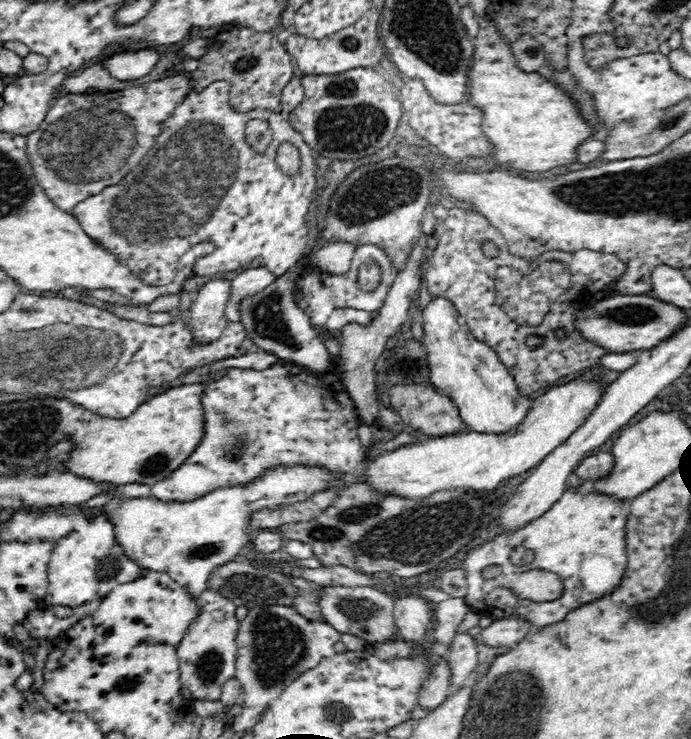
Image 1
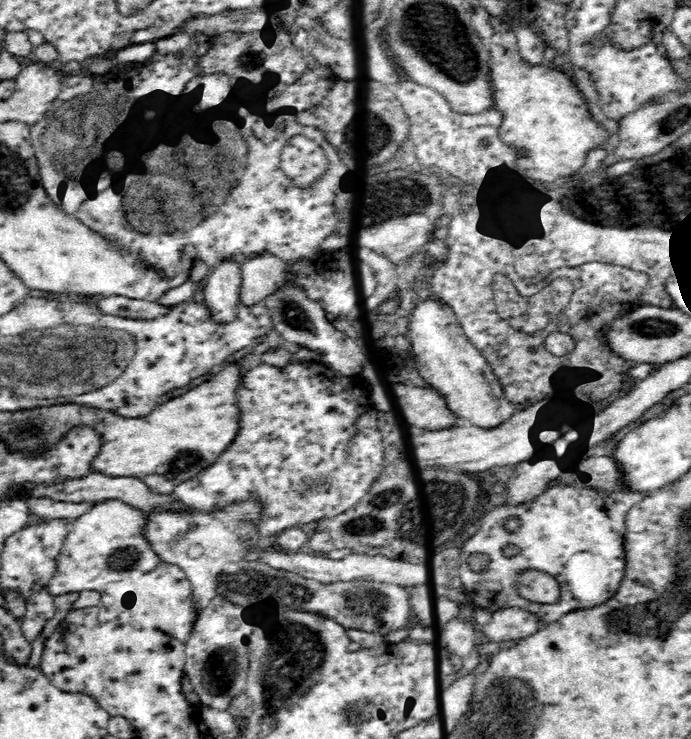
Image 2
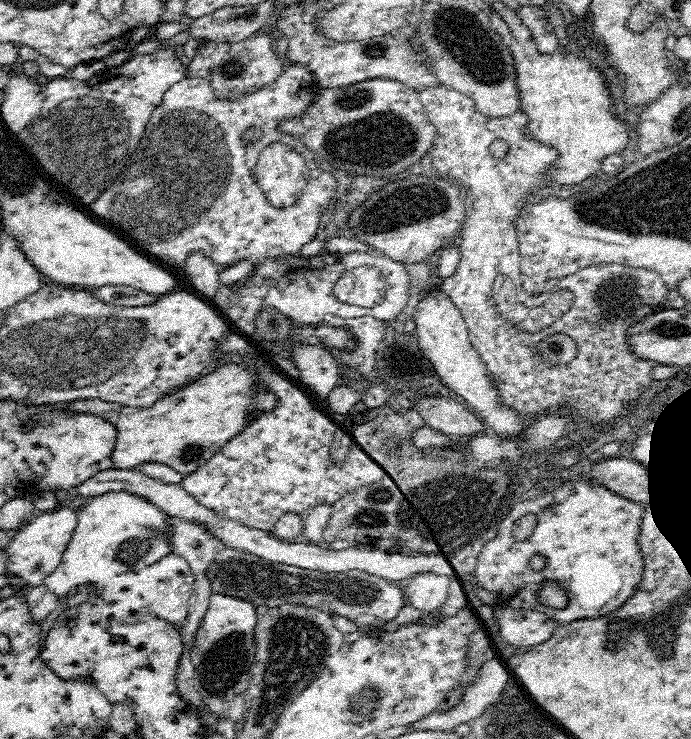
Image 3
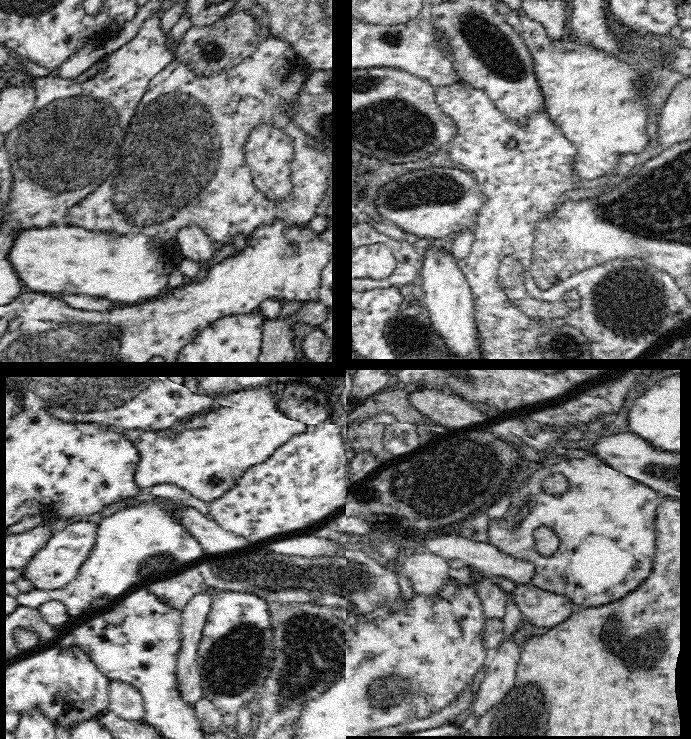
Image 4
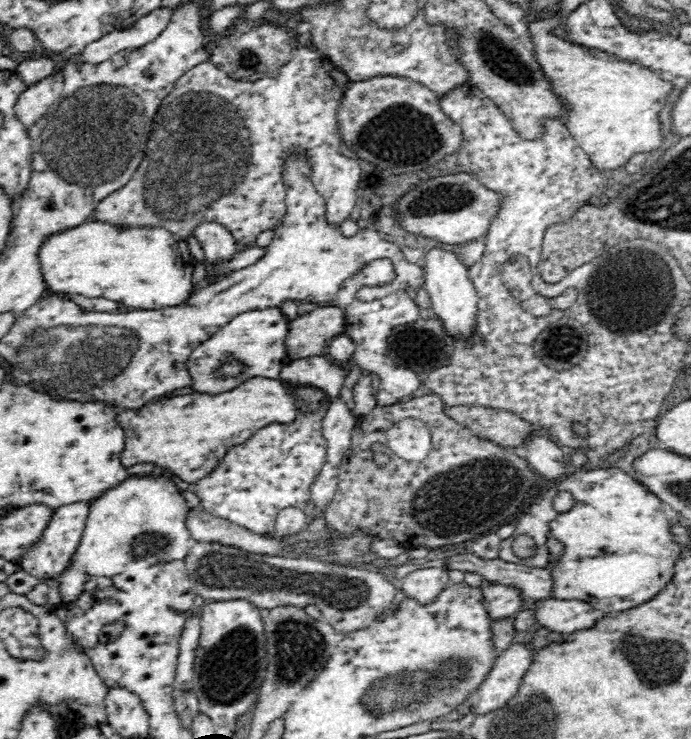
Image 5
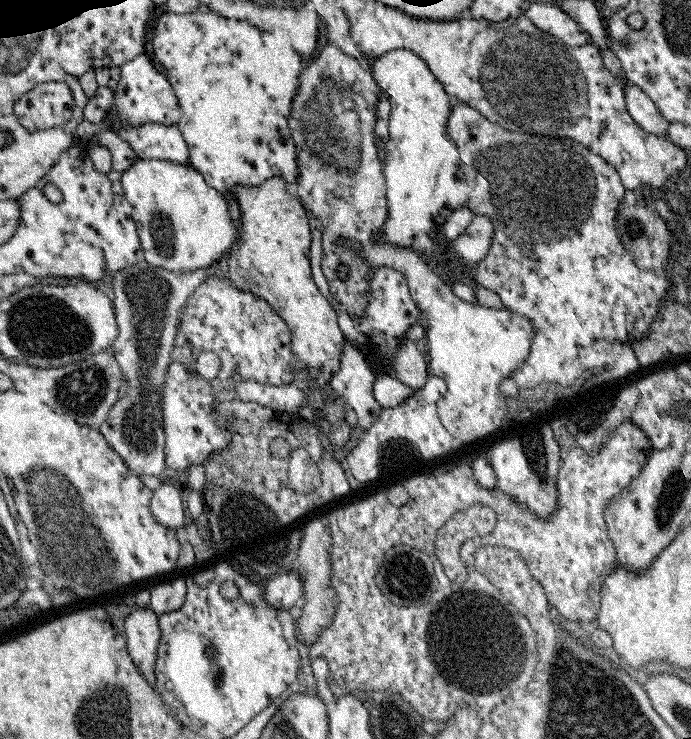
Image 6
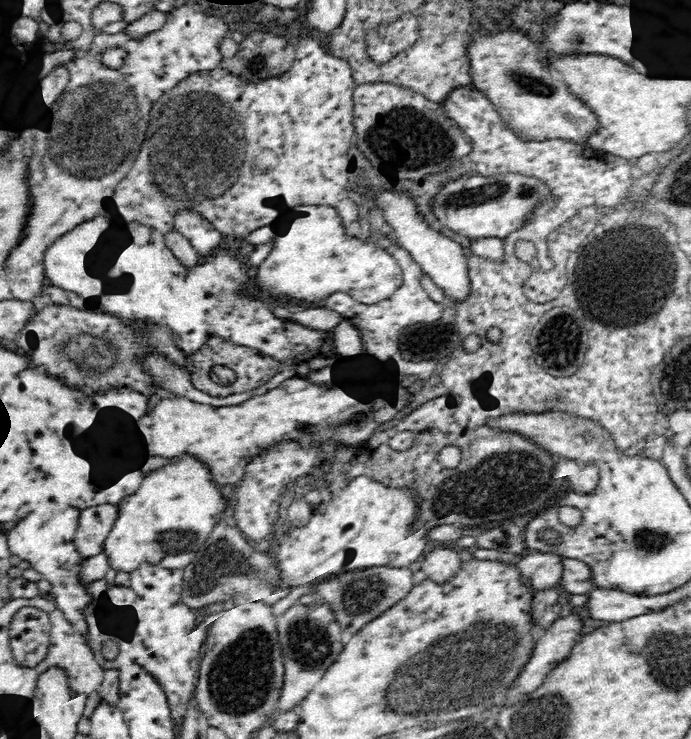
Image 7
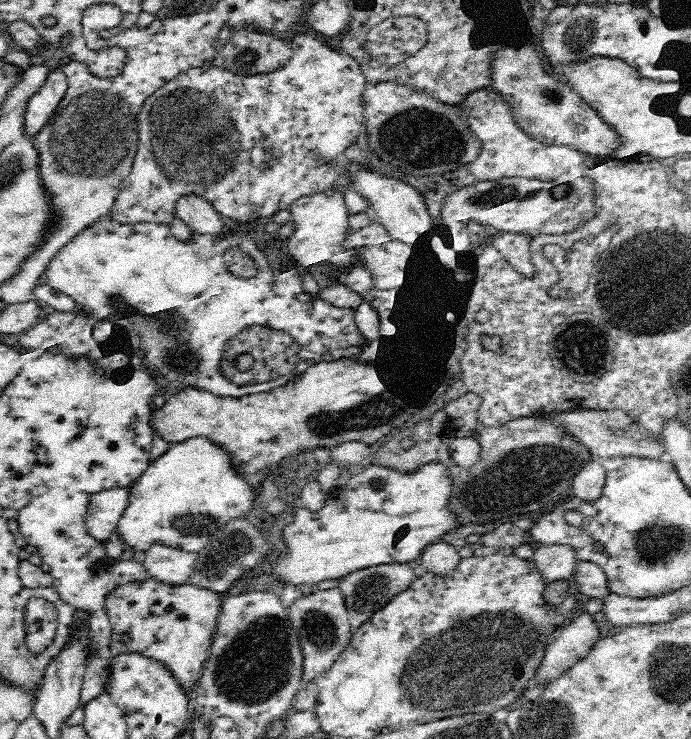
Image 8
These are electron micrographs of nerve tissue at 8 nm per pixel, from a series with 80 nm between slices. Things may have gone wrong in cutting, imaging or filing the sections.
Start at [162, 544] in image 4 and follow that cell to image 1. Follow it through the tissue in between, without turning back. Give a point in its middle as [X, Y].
[89, 563]

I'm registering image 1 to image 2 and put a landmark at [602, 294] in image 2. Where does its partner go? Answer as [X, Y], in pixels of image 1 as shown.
[598, 280]

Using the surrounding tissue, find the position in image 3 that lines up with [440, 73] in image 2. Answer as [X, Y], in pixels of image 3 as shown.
[457, 74]

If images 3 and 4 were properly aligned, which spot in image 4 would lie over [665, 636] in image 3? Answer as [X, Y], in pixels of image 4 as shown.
[657, 624]

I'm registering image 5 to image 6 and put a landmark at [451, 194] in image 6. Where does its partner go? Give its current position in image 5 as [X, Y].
[169, 246]

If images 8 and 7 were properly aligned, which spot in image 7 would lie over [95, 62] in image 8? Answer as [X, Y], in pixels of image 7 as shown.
[102, 56]

